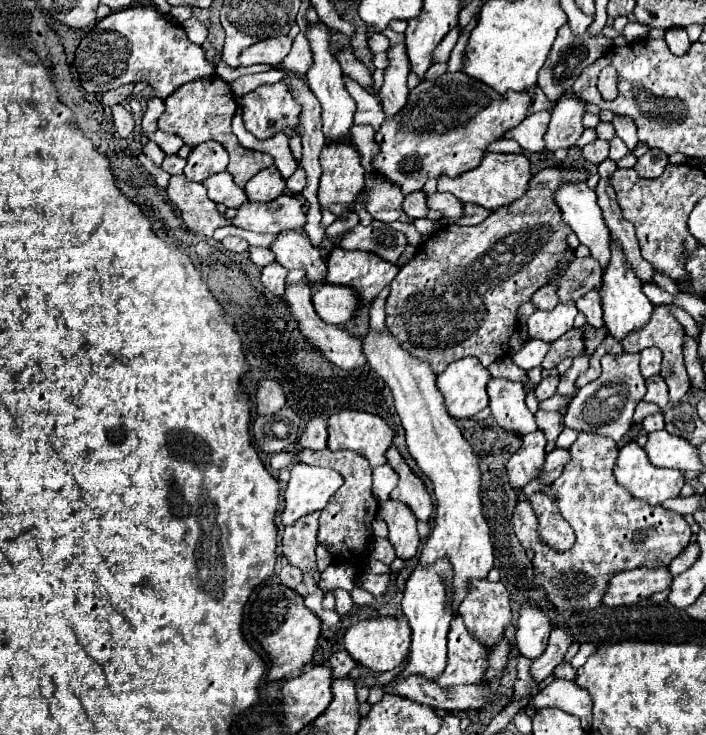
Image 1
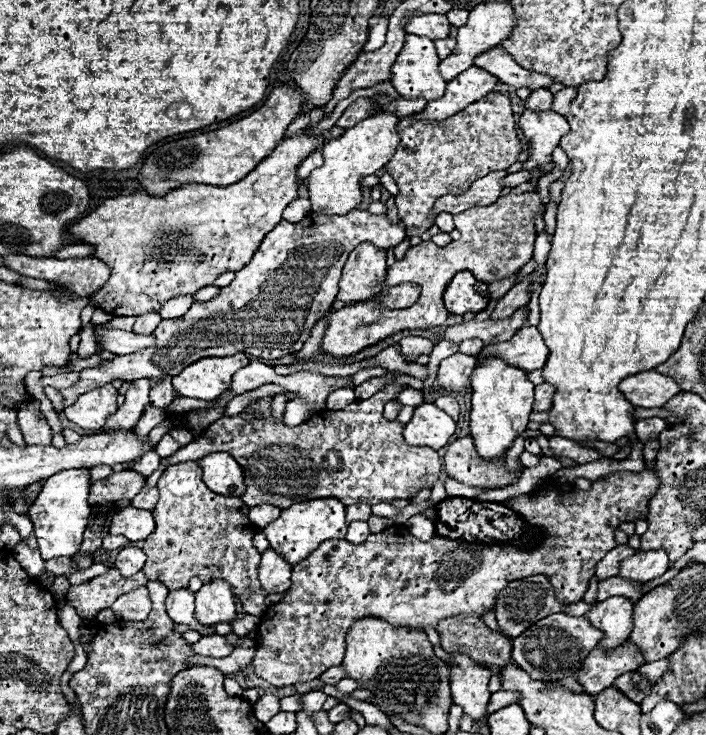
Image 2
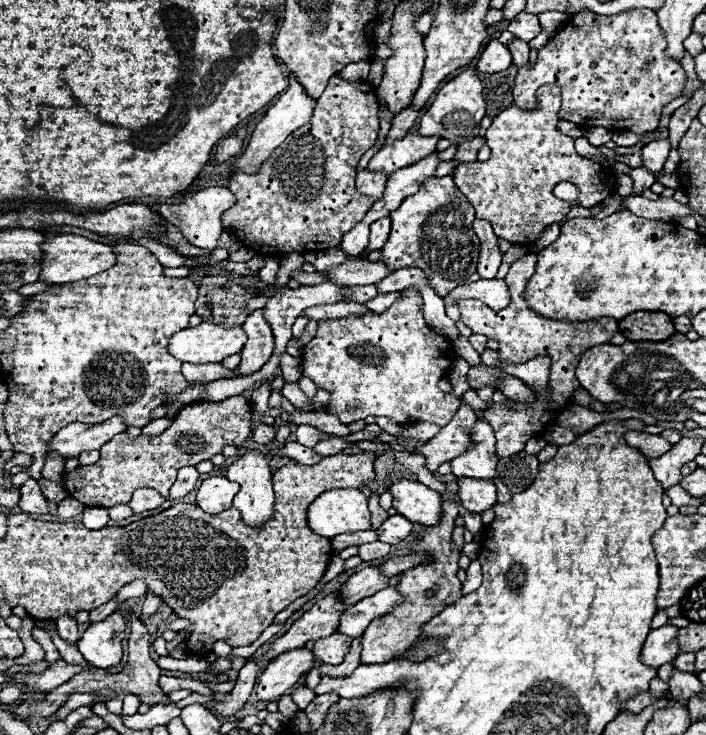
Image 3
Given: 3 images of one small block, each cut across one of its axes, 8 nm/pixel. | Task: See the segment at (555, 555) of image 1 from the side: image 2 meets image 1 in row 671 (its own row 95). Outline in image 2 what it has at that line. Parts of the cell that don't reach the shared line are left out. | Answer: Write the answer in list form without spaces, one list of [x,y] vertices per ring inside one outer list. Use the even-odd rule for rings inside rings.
[[[538,88],[530,94],[530,98],[524,102],[524,106],[532,108],[532,110],[548,110],[548,108],[552,108],[552,98],[554,98],[554,94],[548,88]]]

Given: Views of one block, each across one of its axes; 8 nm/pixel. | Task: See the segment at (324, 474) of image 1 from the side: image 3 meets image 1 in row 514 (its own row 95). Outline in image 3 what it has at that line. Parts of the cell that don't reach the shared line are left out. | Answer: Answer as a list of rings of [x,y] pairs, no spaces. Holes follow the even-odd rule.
[[[290,78],[288,90],[286,90],[286,92],[280,96],[280,100],[266,112],[266,116],[256,124],[256,128],[254,128],[254,132],[252,132],[252,136],[250,136],[250,142],[248,142],[248,146],[246,146],[246,150],[234,158],[232,172],[242,170],[242,172],[246,172],[246,174],[256,174],[258,168],[262,166],[262,162],[272,154],[272,150],[278,148],[278,146],[288,138],[290,132],[294,132],[296,128],[300,128],[302,124],[308,122],[308,118],[312,116],[314,106],[316,106],[316,100],[310,100],[310,98],[304,94],[304,90],[300,88],[300,84],[298,84],[294,78]]]

